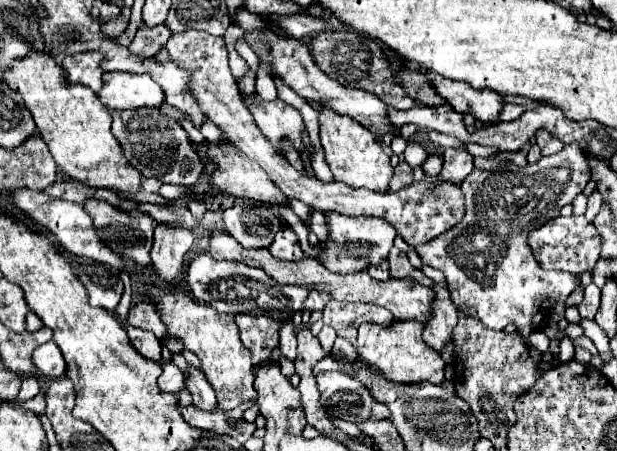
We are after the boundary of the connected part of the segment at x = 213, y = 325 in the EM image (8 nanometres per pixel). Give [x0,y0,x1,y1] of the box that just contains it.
[146,284,256,410]

